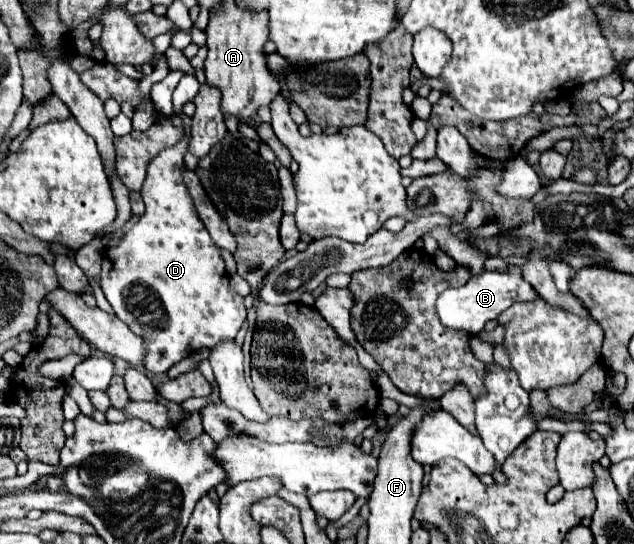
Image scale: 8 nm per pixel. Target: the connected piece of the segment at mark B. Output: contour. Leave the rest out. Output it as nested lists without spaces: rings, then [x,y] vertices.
[[[508,266],[506,270],[494,270],[484,274],[474,274],[470,280],[460,288],[448,288],[438,298],[438,316],[440,322],[454,330],[466,330],[468,334],[478,334],[484,330],[484,324],[488,320],[496,320],[506,308],[510,308],[514,302],[532,302],[538,300],[538,292],[522,278],[520,266]]]

